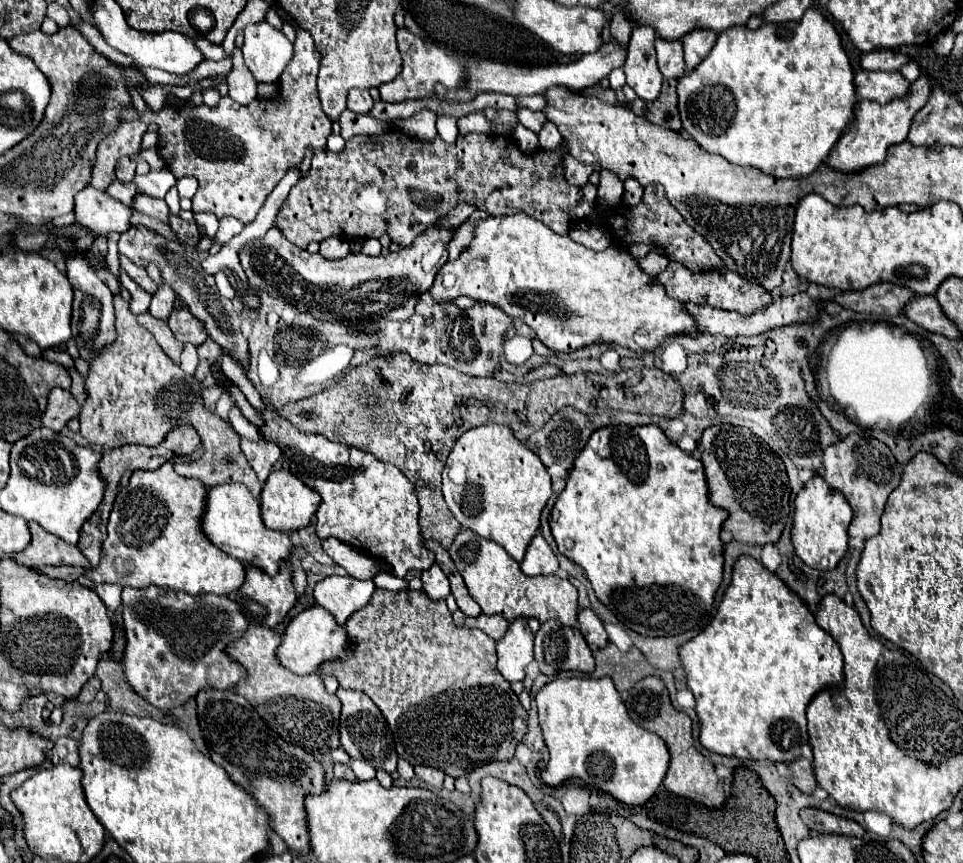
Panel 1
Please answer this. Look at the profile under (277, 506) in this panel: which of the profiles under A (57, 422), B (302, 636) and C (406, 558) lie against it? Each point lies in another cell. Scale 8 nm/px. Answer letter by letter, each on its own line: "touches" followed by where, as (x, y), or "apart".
A: apart
B: apart
C: touches (307, 486)

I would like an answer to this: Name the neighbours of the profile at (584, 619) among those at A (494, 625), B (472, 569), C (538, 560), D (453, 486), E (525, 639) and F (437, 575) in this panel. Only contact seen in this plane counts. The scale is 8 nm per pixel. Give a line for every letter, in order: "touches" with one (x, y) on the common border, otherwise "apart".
A: apart
B: touches (577, 617)
C: apart
D: apart
E: apart
F: apart

